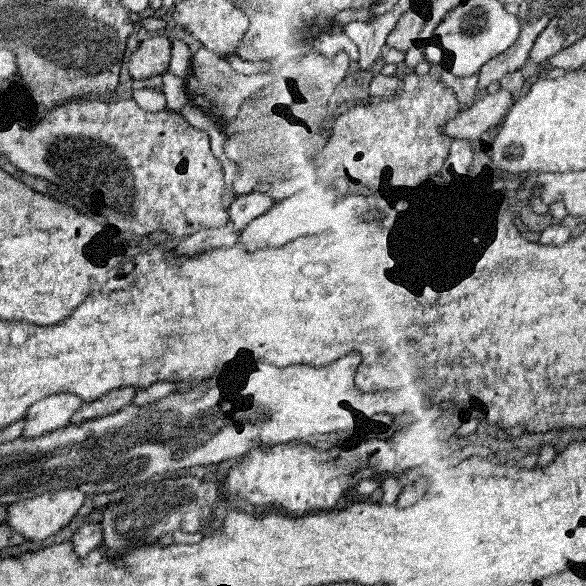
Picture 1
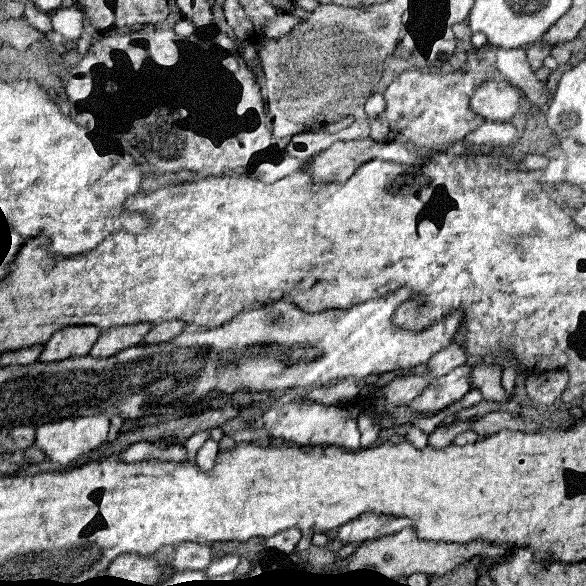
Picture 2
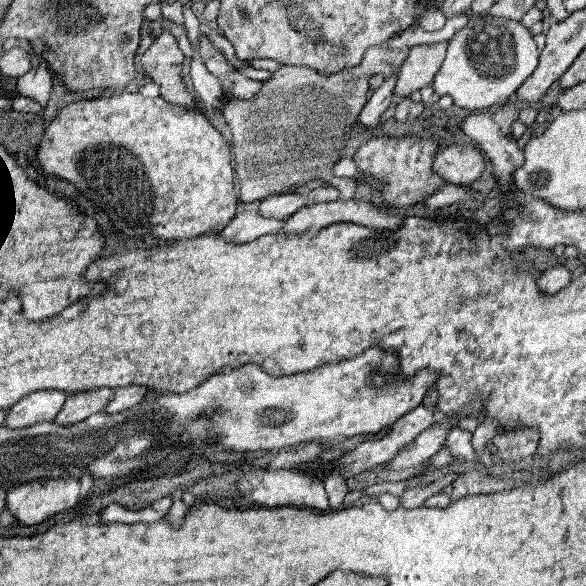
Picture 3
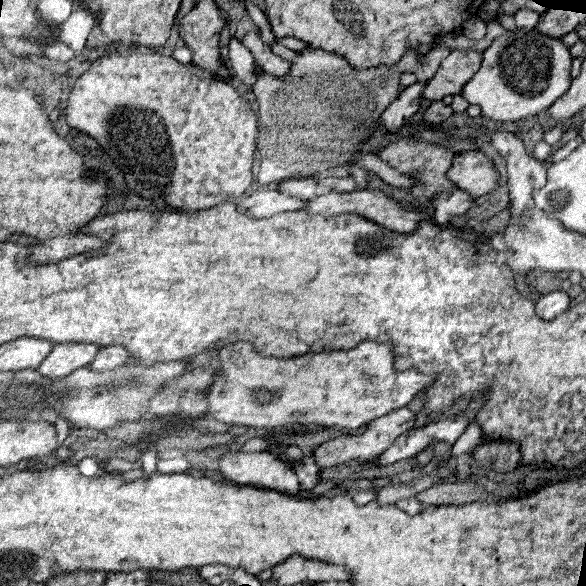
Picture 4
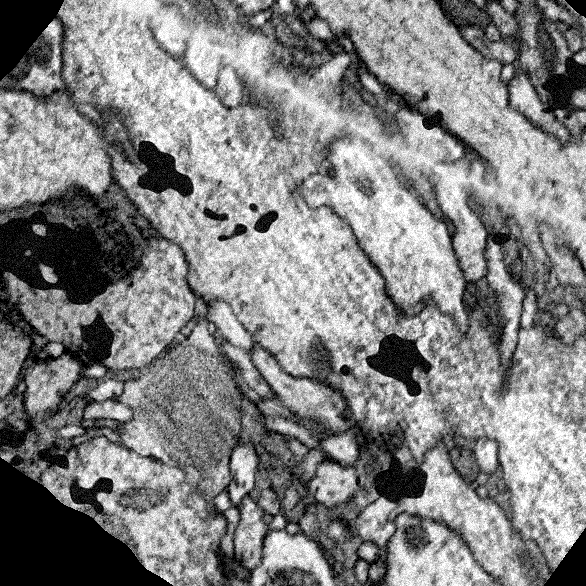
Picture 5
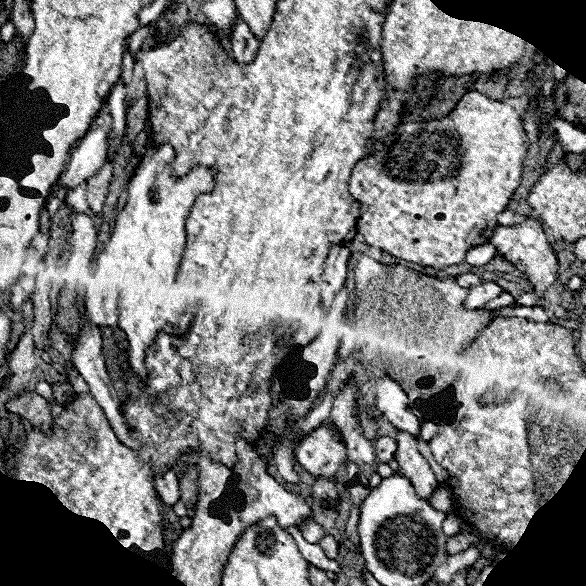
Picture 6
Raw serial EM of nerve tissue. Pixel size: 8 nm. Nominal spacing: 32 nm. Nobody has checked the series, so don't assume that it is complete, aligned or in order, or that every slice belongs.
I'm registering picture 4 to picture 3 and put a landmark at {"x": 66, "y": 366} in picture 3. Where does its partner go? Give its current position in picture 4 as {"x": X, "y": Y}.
{"x": 59, "y": 316}

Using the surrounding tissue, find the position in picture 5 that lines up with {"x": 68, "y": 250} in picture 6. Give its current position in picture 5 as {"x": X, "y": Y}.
{"x": 469, "y": 205}

